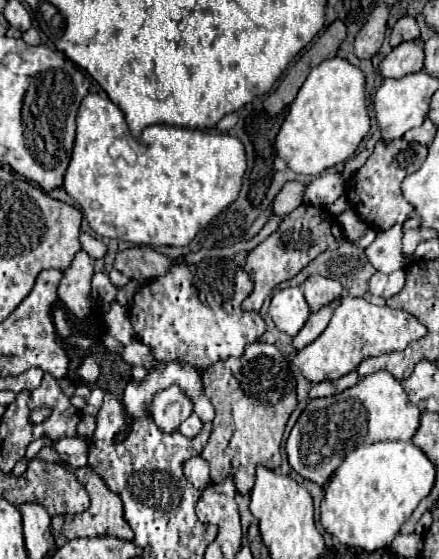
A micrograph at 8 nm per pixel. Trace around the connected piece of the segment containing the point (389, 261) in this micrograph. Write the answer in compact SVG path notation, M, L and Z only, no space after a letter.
M393 225L387 231L379 231L375 241L365 249L365 255L369 259L369 263L383 273L391 273L397 271L405 265L401 265L399 261L399 241L403 237L401 225Z

